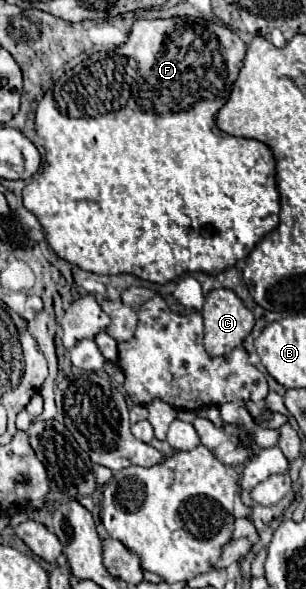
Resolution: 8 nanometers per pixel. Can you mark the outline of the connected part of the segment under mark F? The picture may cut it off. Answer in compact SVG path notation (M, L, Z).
M167 18L167 20L137 20L129 34L129 40L111 50L97 52L83 60L73 70L65 72L49 92L45 92L43 100L35 112L35 130L45 146L45 164L41 174L23 188L23 204L29 212L37 216L41 226L47 232L47 240L59 258L79 266L81 270L93 274L135 274L137 278L151 280L157 284L167 284L179 278L185 272L205 272L219 274L239 260L245 260L251 250L263 240L265 234L279 226L279 190L275 180L275 158L267 144L259 140L237 138L225 134L217 128L215 116L219 108L231 96L235 78L243 66L245 42L237 36L237 32L227 26L203 20L203 18Z

